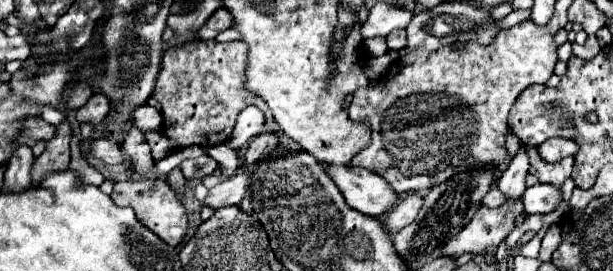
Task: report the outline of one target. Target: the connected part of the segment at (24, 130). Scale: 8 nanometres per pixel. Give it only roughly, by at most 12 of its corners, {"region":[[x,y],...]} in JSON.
{"region":[[22,117],[16,143],[34,145],[54,135],[40,117]]}

